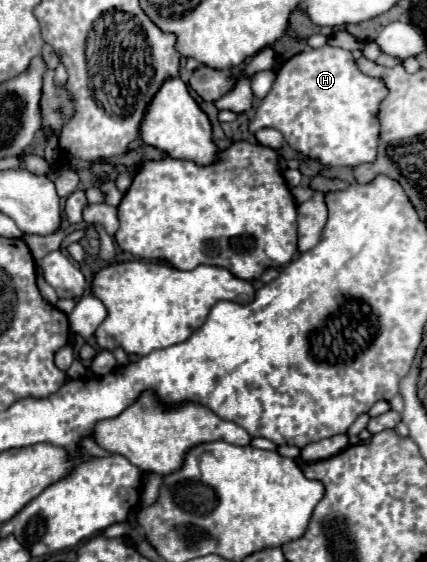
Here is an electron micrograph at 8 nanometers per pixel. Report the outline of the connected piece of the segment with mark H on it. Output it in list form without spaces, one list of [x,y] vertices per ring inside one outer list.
[[[326,44],[318,50],[314,48],[304,50],[282,64],[270,94],[256,108],[256,114],[250,122],[250,130],[256,132],[260,128],[276,128],[278,132],[282,132],[284,142],[290,148],[302,152],[304,156],[318,160],[324,166],[356,168],[360,164],[376,160],[378,136],[380,136],[378,108],[386,96],[388,96],[388,86],[384,84],[382,78],[372,78],[362,74],[356,68],[352,52]]]

